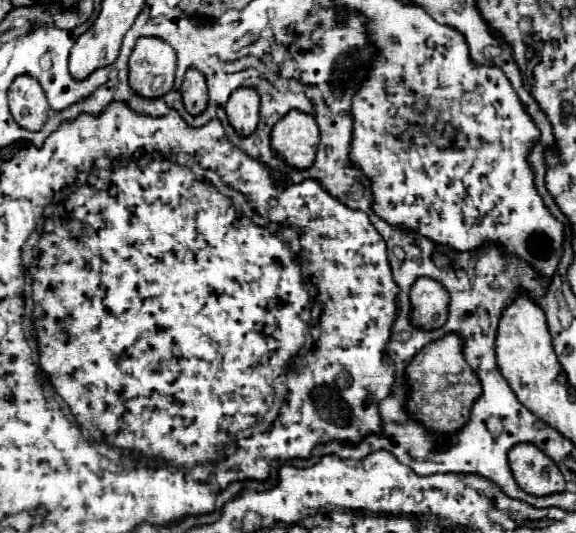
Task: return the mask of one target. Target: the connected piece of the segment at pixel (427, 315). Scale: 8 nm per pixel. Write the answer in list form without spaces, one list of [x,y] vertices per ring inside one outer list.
[[[418,278],[410,290],[412,302],[412,324],[434,330],[440,328],[448,318],[450,296],[446,288],[432,278]]]

